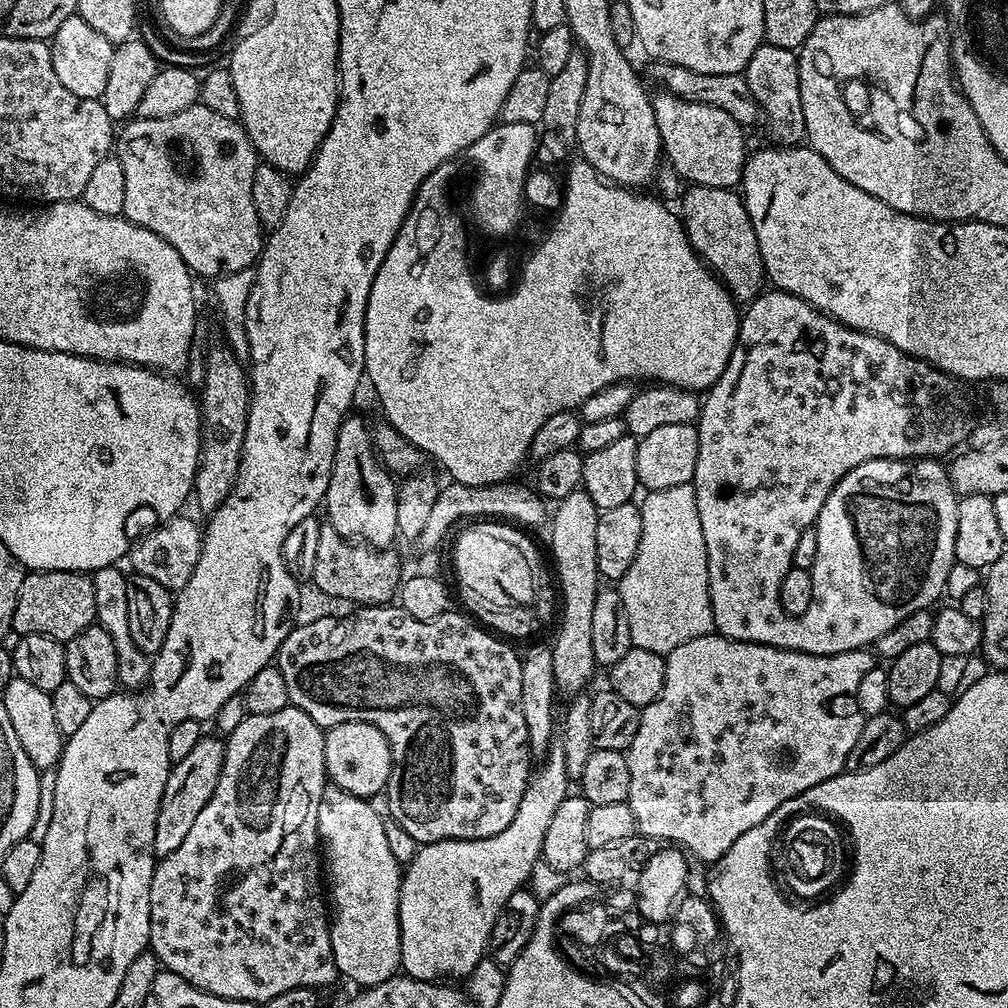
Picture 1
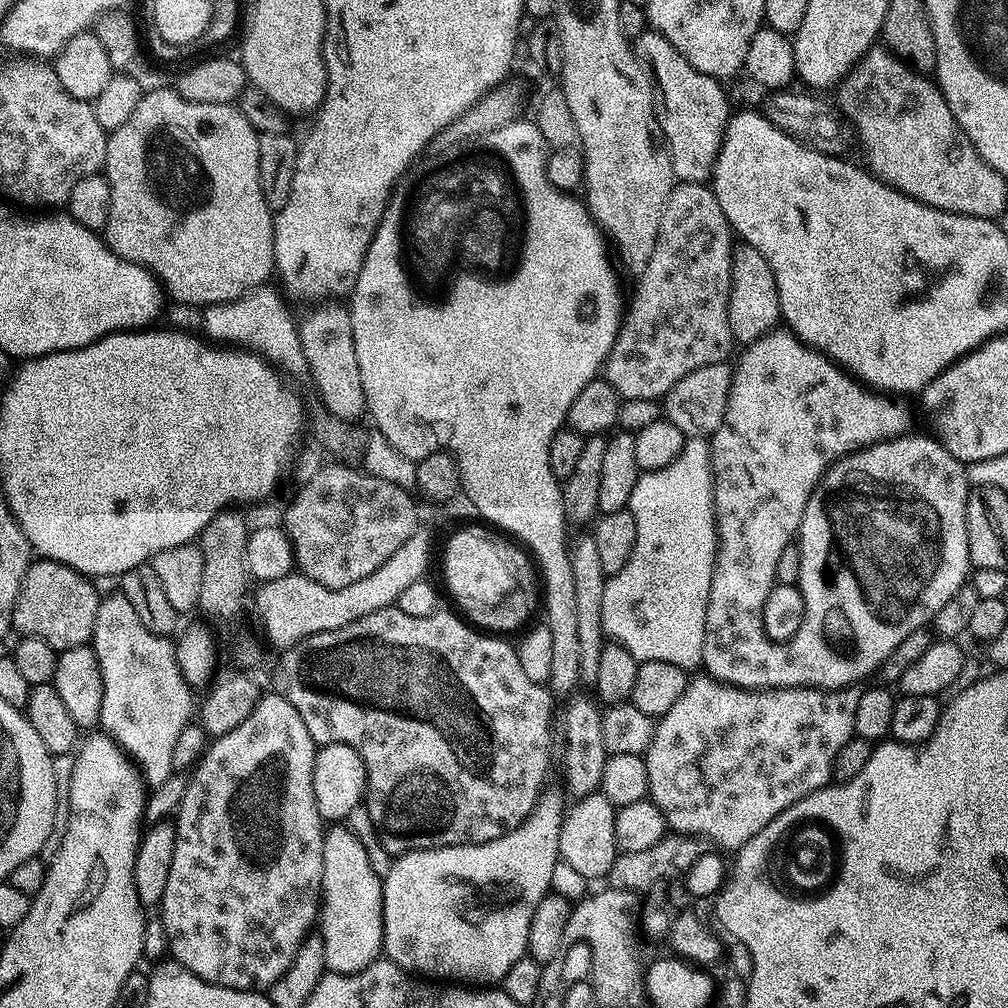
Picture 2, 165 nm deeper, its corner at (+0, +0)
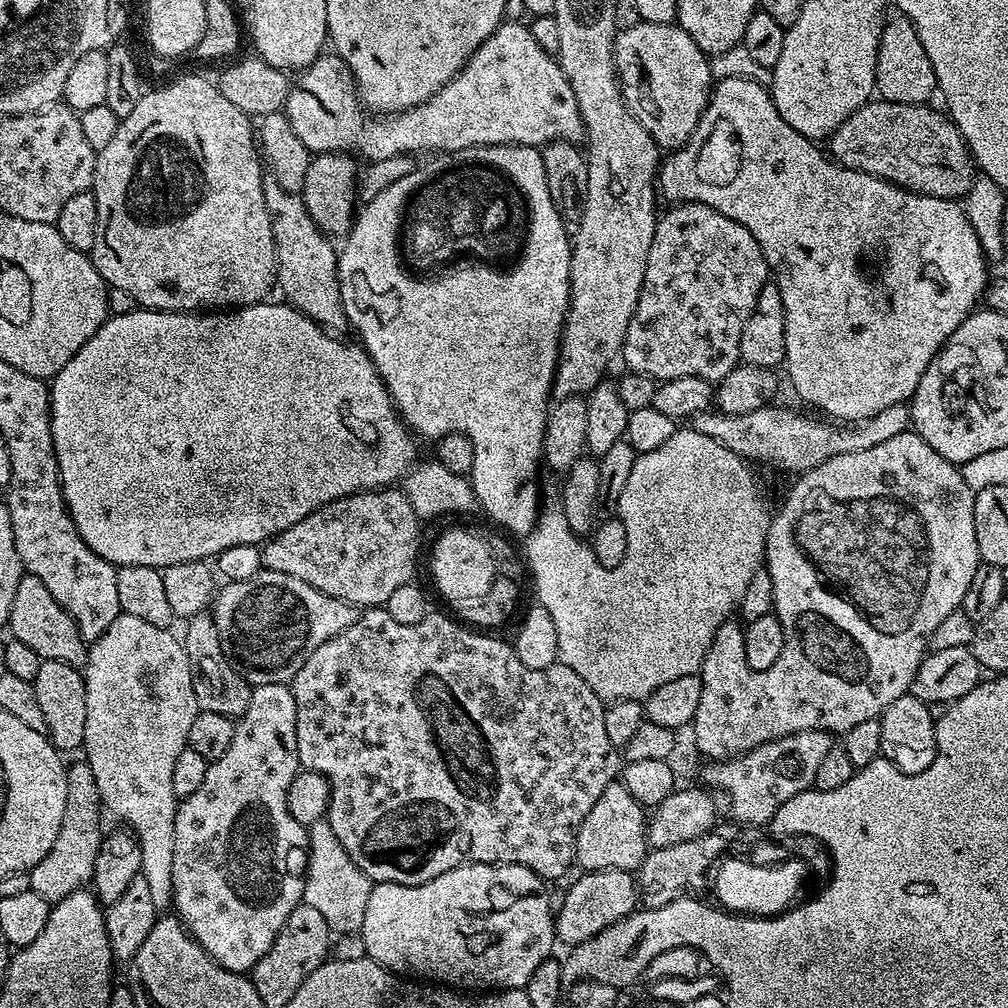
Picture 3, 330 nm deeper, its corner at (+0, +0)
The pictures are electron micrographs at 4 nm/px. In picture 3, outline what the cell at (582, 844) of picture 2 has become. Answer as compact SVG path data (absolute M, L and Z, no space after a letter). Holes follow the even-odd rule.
M623 782L608 784L598 802L590 806L590 814L586 814L586 822L582 822L578 830L575 863L581 864L584 872L622 870L635 873L649 851L645 808L637 802L634 794L630 794L630 790L626 790Z

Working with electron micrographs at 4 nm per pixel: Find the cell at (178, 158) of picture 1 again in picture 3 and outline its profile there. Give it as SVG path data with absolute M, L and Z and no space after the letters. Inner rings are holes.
M180 76L177 80L172 80L169 84L164 84L161 88L145 91L144 97L138 102L138 106L134 106L134 110L130 110L130 114L126 114L118 126L118 130L114 133L113 140L106 145L106 150L102 150L96 154L96 165L94 166L94 178L92 179L91 191L96 199L98 206L98 234L96 241L90 253L90 259L94 267L98 270L98 274L104 279L105 284L116 288L120 292L125 292L132 300L137 300L139 307L144 310L155 310L158 312L198 312L201 310L231 310L233 308L244 308L248 304L258 304L269 299L268 291L277 287L276 283L276 247L274 246L274 230L270 222L270 214L266 210L266 198L264 197L264 182L266 179L265 169L262 167L262 156L258 151L258 140L254 135L254 124L247 114L242 110L238 110L238 106L234 106L234 102L230 102L230 98L226 98L226 94L222 94L219 83L207 80L204 76Z

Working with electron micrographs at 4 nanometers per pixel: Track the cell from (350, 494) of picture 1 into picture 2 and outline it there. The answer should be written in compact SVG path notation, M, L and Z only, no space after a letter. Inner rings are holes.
M316 302L304 317L299 317L298 327L302 351L309 366L311 383L316 383L315 395L326 410L342 420L358 421L366 412L362 390L362 370L358 370L358 354L354 354L352 319L340 302Z

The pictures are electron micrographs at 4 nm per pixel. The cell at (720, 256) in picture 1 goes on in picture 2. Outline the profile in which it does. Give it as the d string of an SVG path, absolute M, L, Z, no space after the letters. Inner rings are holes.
M741 243L732 254L732 285L730 302L727 303L727 322L733 339L744 346L752 344L777 327L780 319L778 286L774 282L770 262L766 262L766 258L762 258L762 254L749 244Z

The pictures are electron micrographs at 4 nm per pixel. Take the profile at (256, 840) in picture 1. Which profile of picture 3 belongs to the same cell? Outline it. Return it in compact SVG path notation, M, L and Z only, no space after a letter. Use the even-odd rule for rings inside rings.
M258 684L252 689L250 706L246 706L243 716L239 717L234 734L234 742L230 742L230 750L222 754L222 758L211 761L206 770L206 778L202 786L190 794L190 798L179 801L174 818L174 874L172 875L172 908L184 924L184 929L193 936L202 948L216 962L230 970L241 974L251 973L259 959L274 946L275 939L290 917L290 912L299 906L304 899L304 877L308 875L308 828L294 814L288 805L290 782L294 782L297 772L301 771L298 758L298 734L296 733L296 706L294 694L288 684Z

